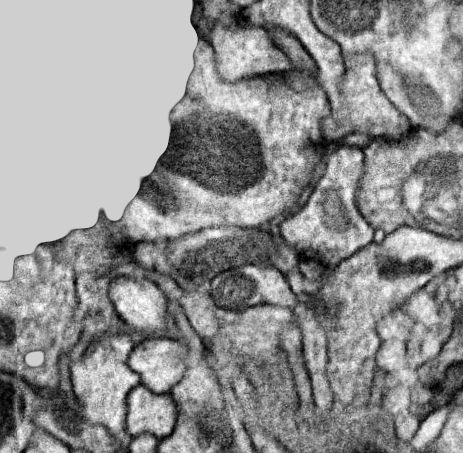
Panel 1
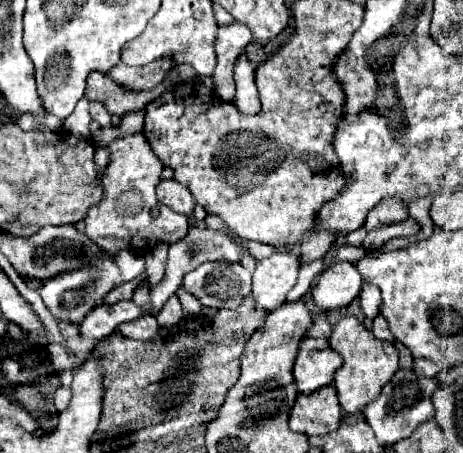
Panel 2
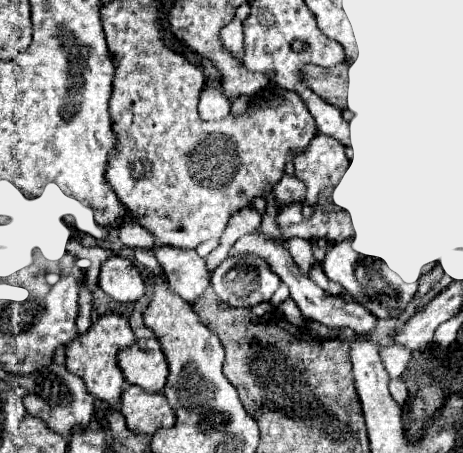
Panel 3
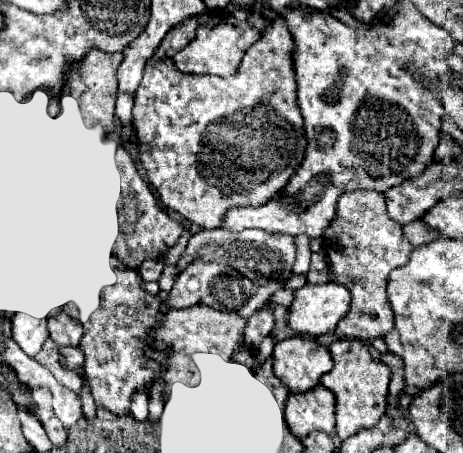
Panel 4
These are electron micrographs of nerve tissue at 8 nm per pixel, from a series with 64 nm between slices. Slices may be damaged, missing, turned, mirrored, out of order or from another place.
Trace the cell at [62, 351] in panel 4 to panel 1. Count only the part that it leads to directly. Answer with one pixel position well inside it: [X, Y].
[392, 359]

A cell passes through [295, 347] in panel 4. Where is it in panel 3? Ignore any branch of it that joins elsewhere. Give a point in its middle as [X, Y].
[144, 364]

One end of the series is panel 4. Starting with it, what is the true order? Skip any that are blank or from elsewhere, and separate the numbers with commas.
4, 1, 2, 3

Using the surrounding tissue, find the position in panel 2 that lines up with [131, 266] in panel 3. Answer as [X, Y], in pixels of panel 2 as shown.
[331, 266]

